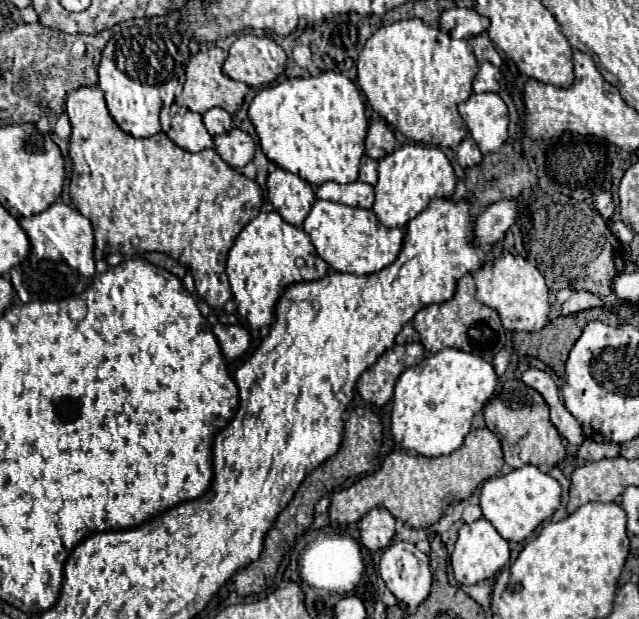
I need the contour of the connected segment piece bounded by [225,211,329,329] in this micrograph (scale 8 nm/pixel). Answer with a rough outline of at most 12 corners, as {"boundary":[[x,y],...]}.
{"boundary":[[259,213],[225,265],[251,327],[285,287],[325,277],[309,235]]}

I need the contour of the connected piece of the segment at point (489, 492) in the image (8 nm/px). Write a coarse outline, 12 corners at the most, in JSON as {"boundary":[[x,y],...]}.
{"boundary":[[533,465],[487,479],[483,517],[503,539],[527,539],[561,503]]}

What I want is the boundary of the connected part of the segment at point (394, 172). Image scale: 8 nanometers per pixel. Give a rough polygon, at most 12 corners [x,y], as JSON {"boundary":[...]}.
{"boundary":[[409,143],[379,161],[373,211],[403,229],[457,177],[441,149]]}

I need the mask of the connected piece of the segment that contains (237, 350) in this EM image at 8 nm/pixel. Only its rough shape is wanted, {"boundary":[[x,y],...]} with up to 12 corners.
{"boundary":[[217,325],[225,359],[235,359],[249,347],[249,333],[239,325]]}

